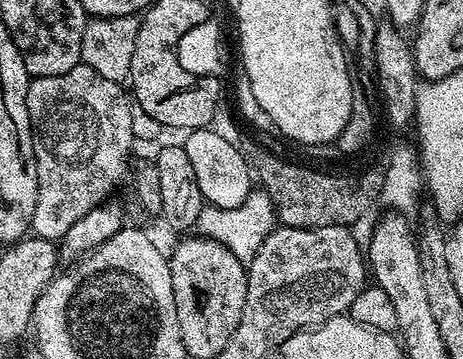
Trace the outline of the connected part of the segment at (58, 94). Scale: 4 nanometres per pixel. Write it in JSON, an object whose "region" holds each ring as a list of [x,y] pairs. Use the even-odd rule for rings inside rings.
{"region":[[[82,63],[65,75],[28,80],[27,110],[37,163],[37,203],[30,228],[34,236],[58,242],[81,215],[108,200],[123,176],[128,176],[127,152],[136,144],[132,104],[120,82],[105,79]]]}

